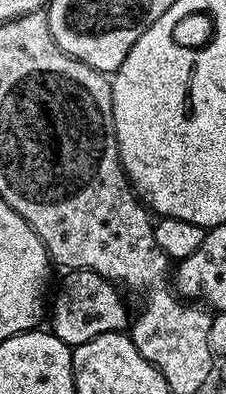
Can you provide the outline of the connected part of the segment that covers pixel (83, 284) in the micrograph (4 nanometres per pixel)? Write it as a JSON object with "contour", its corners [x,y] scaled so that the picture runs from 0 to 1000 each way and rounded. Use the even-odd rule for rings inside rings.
{"contour":[[[319,683],[248,739],[248,830],[239,845],[305,881],[398,865],[451,845],[549,840],[575,820],[575,789],[549,782],[553,751],[518,721],[456,708],[429,688]]]}

